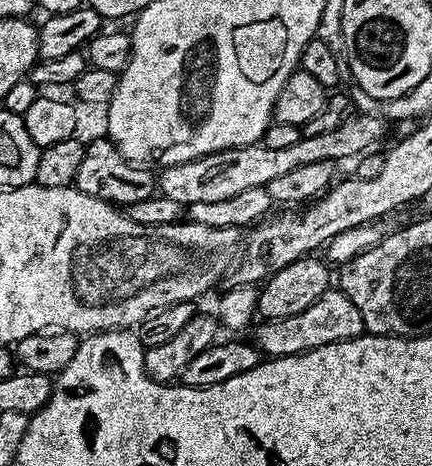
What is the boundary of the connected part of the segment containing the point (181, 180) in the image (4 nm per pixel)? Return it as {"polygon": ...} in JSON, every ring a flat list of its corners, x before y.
{"polygon":[[355,112,348,123,340,123,340,127,324,131,324,135,302,137,289,147,273,148,261,143,245,145,216,151,188,163,167,165,157,174,156,189,161,196,174,199,184,207,192,203,216,203,219,199,232,199,232,195,245,191,248,187,266,187,280,175,286,175,308,164,321,161,340,163,345,157,357,159,377,146,374,144,385,135,386,125,387,118,378,113]]}

